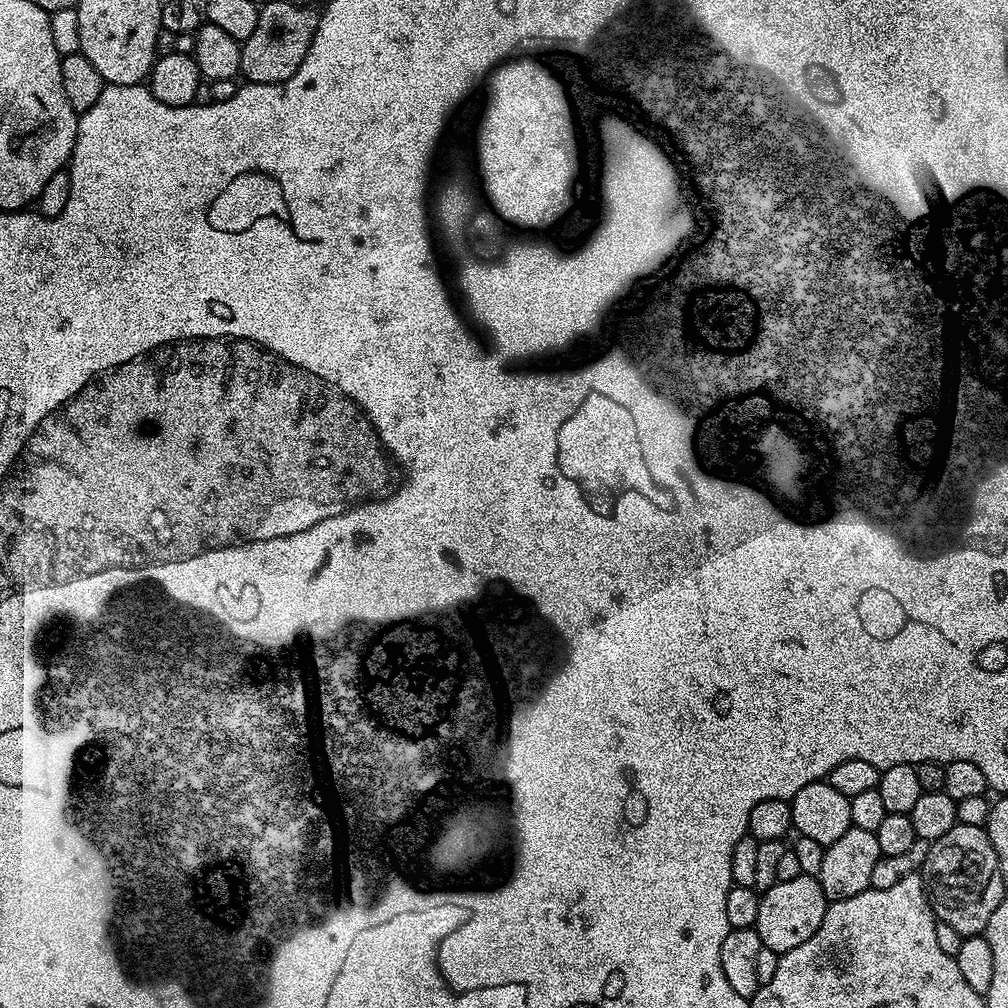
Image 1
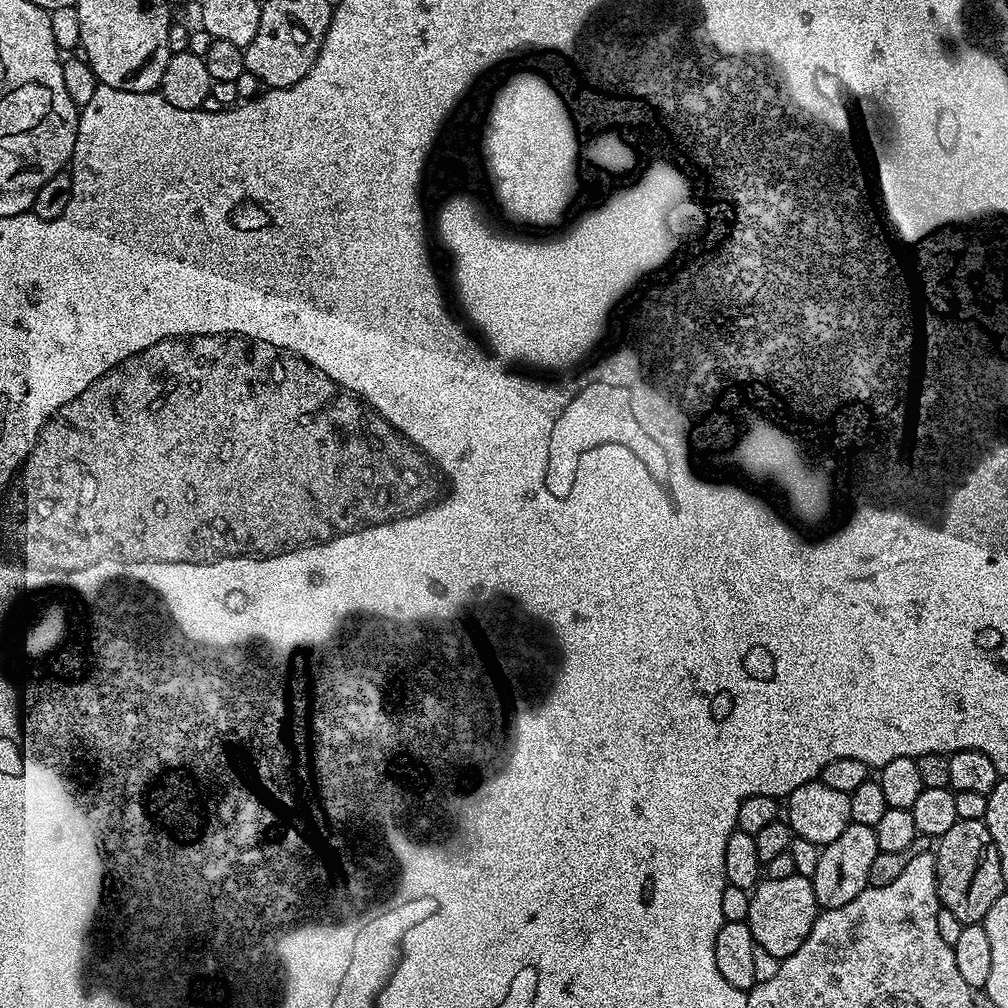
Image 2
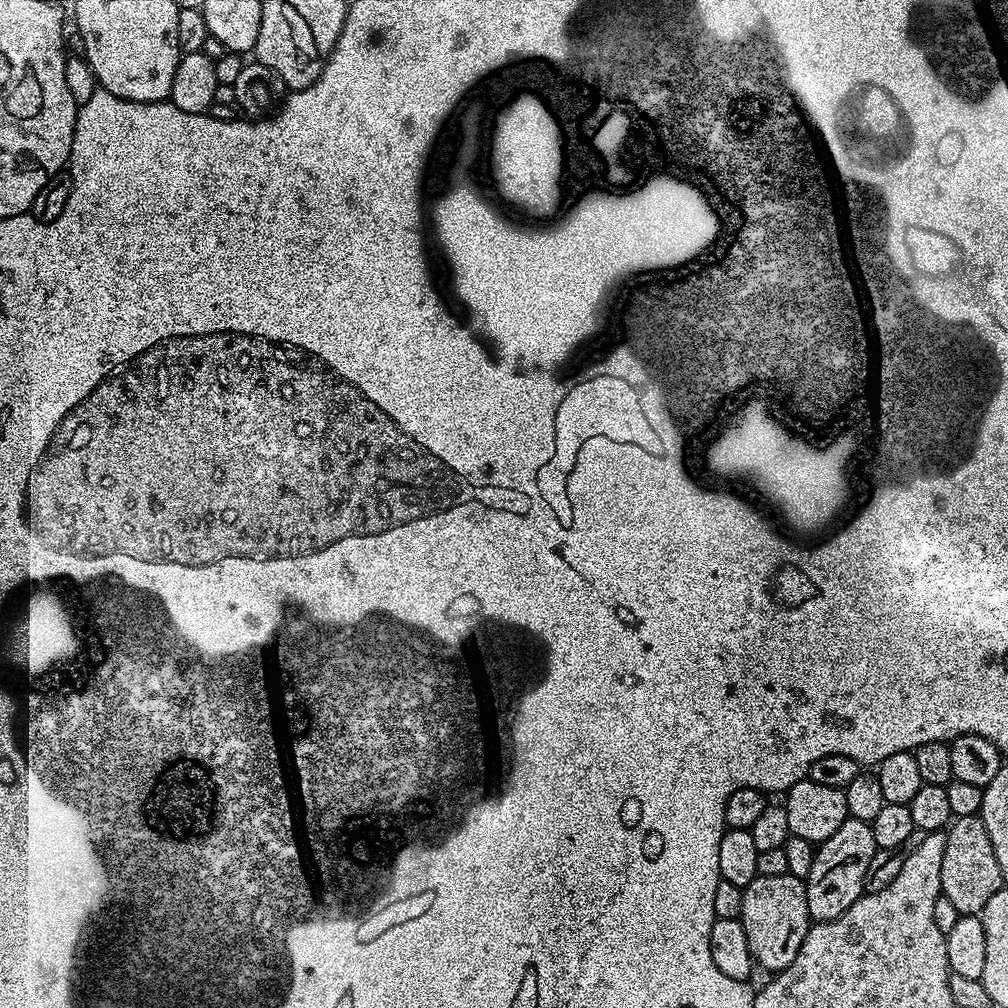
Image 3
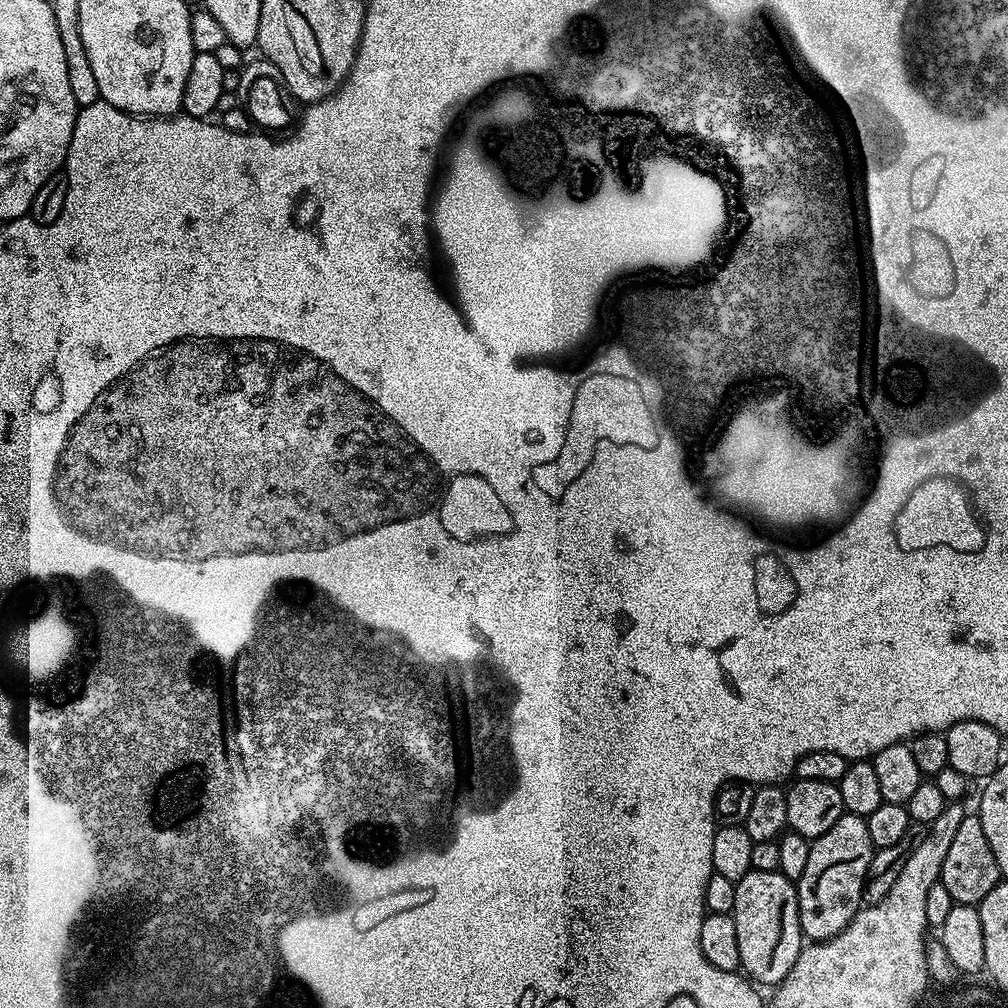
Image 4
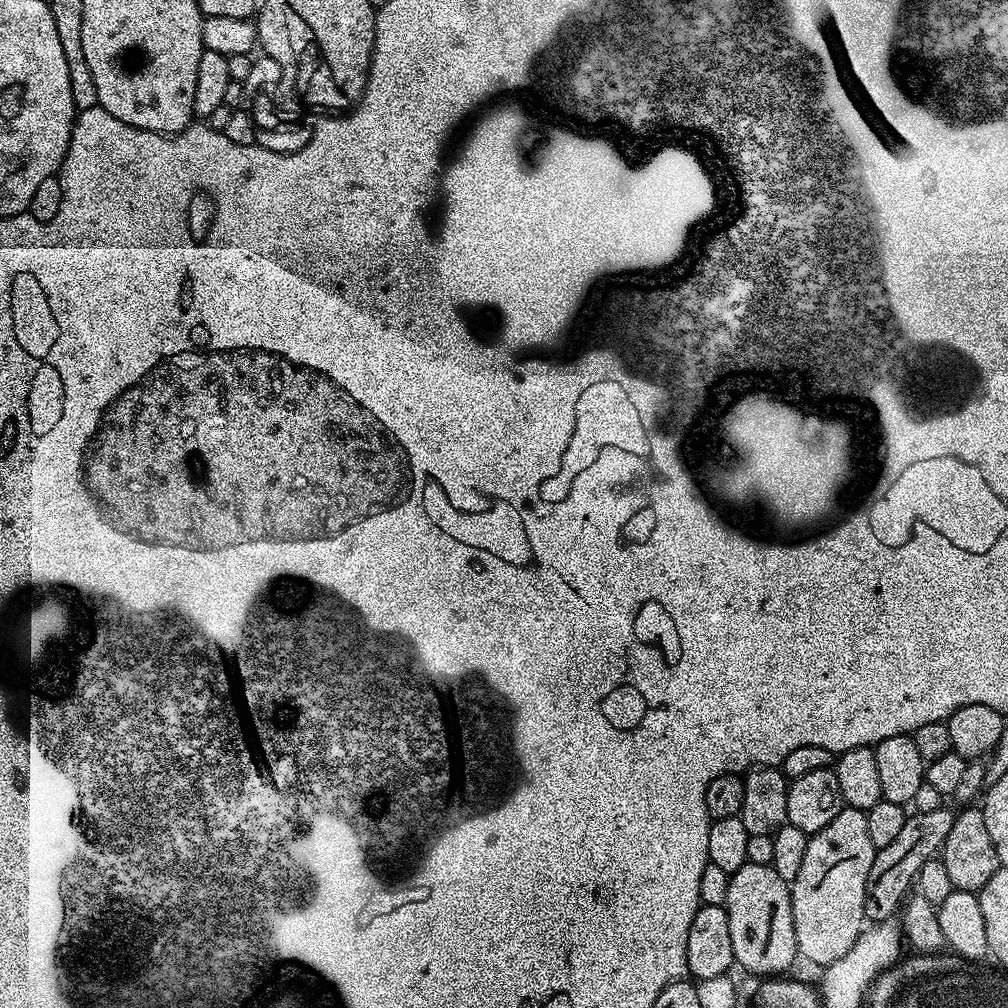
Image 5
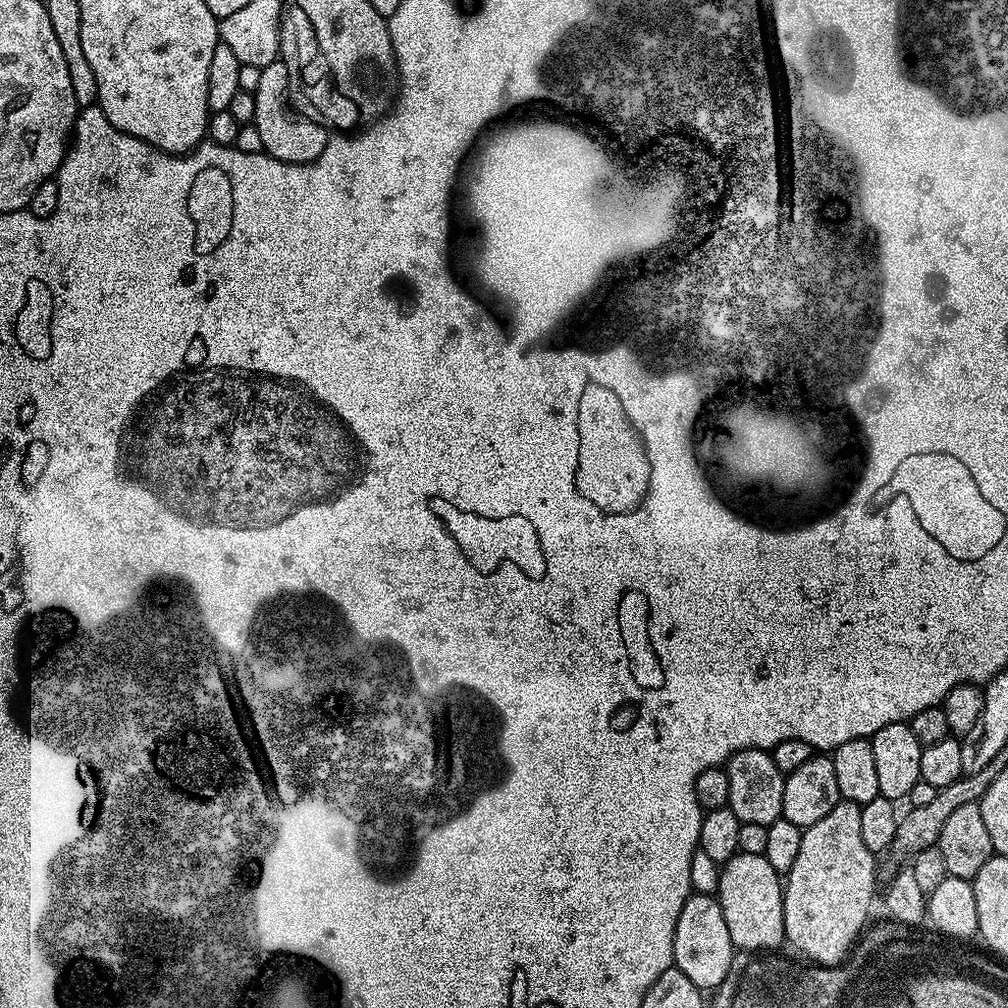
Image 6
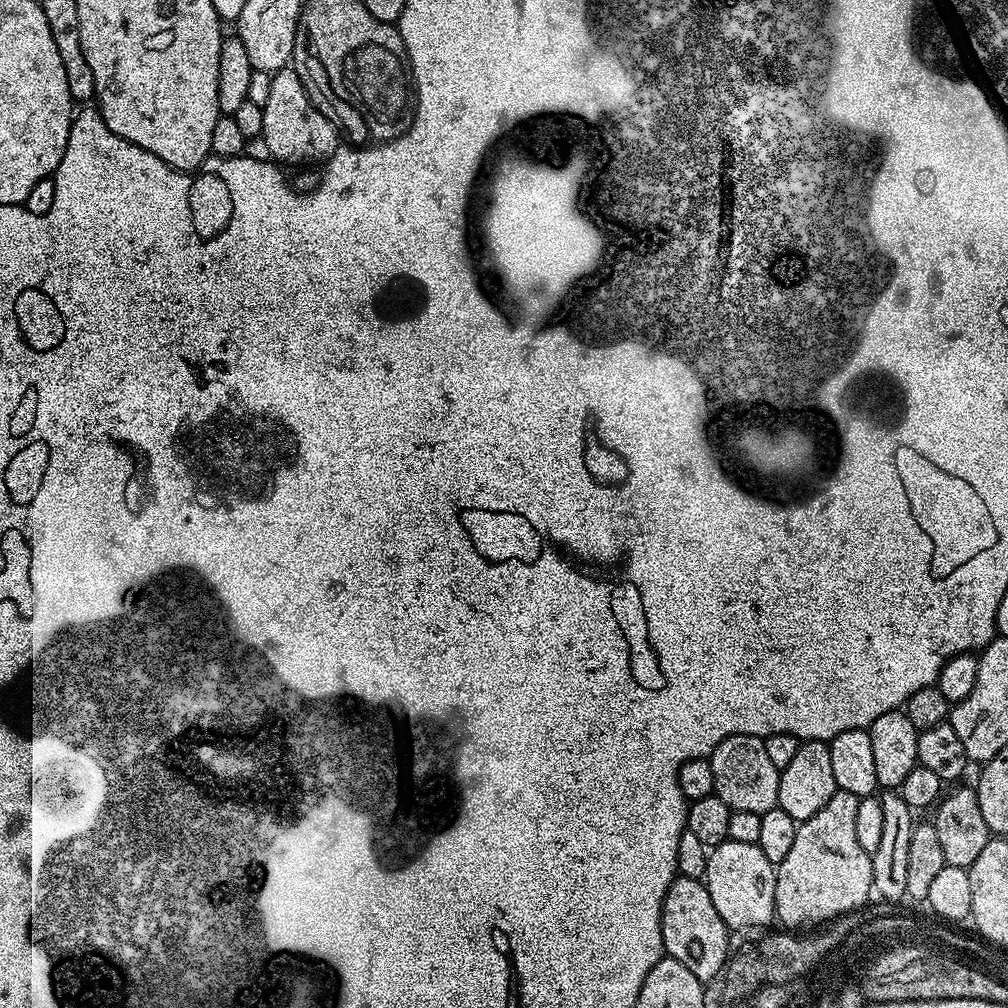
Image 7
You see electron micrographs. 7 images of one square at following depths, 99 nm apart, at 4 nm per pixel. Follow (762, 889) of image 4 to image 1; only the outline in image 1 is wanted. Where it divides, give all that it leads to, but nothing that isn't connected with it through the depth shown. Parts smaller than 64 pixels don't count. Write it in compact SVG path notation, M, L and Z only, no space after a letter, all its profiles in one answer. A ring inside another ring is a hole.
M802 874L798 878L790 878L790 882L777 880L774 886L770 886L762 893L758 906L758 922L755 930L760 935L761 945L767 951L769 948L770 951L776 952L775 954L783 954L794 950L794 946L802 946L802 942L806 942L806 938L810 938L810 934L814 934L814 930L818 930L818 926L822 926L822 918L826 918L829 903L819 879L815 876Z

